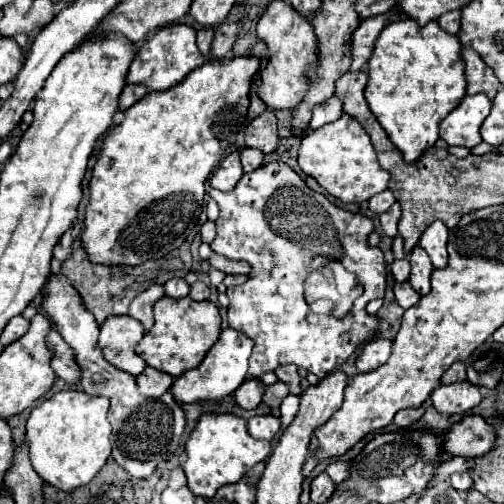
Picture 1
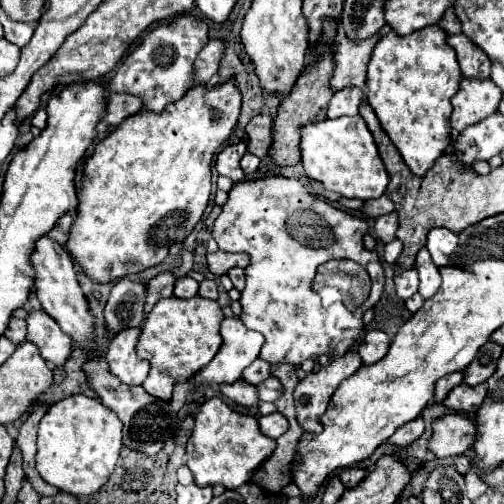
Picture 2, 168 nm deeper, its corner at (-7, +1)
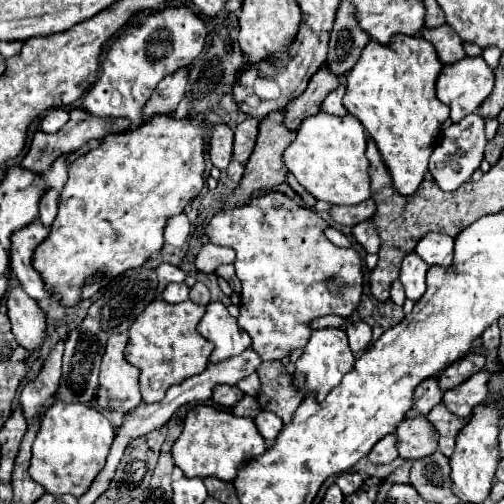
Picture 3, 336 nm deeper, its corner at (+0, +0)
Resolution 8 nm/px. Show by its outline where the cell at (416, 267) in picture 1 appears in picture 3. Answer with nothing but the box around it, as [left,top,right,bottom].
[399,254,427,302]

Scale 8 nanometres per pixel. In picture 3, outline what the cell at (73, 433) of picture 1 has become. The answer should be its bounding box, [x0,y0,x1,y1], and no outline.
[29,402,113,498]

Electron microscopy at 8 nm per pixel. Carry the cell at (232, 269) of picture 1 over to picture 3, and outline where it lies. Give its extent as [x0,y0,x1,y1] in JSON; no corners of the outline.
[195,244,235,274]

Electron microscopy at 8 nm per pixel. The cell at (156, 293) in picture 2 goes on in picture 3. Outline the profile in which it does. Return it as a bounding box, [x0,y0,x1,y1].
[157,264,185,292]

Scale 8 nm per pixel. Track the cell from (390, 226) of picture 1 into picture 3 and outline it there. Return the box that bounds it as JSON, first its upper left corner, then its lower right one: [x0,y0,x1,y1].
[351,220,381,254]

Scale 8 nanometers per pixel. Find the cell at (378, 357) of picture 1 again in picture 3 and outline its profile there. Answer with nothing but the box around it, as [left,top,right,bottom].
[345,320,371,354]

